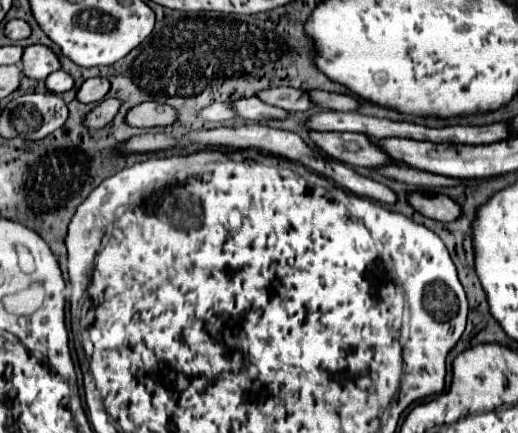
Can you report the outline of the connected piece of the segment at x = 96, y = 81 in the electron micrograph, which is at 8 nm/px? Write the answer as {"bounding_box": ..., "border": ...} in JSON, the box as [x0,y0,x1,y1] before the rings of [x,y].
{"bounding_box":[77,78,109,102],"border":[[[89,78],[83,82],[83,86],[77,92],[77,98],[81,102],[101,102],[109,92],[109,80],[105,78]]]}

